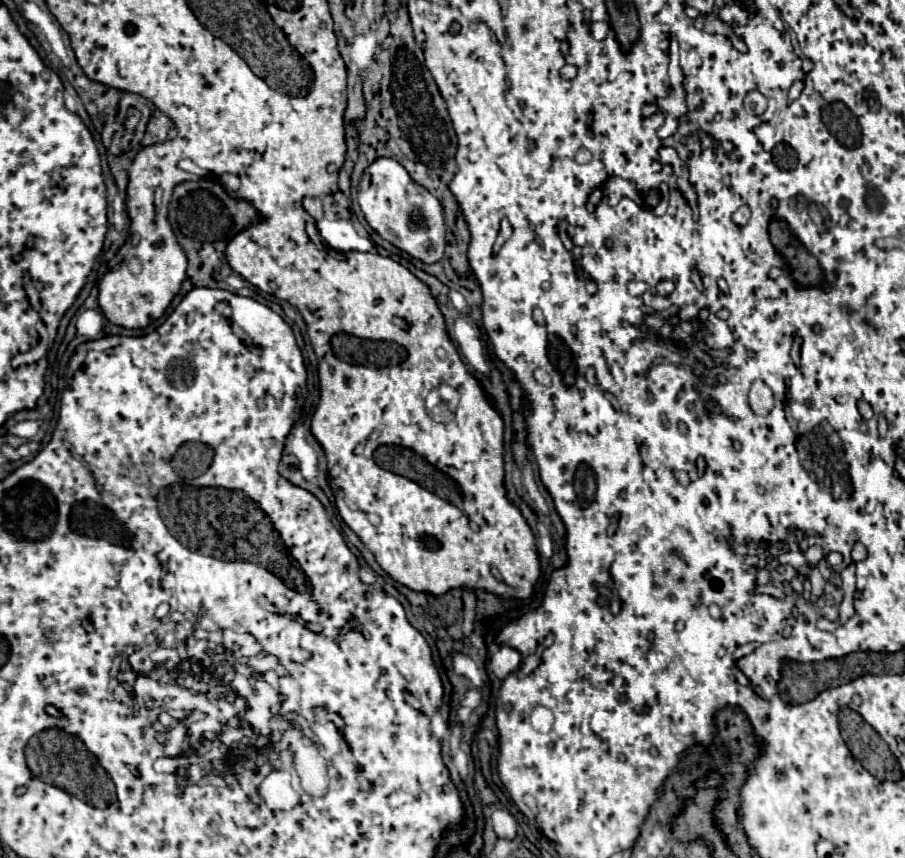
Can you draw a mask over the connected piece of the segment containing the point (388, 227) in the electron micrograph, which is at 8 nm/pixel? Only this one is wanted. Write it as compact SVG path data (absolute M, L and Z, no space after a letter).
M377 158L361 176L359 206L367 224L387 242L407 252L409 256L435 264L445 250L445 222L443 208L435 196L411 180L407 170L393 158Z

